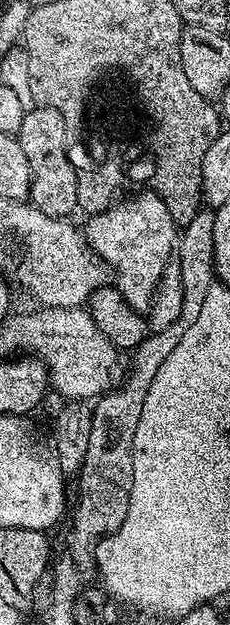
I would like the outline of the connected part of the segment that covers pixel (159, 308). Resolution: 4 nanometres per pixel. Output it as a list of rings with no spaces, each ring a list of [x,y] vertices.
[[[138,190],[127,200],[111,203],[104,212],[95,212],[84,227],[88,246],[98,255],[116,279],[116,287],[130,306],[144,319],[151,329],[172,326],[180,318],[180,306],[184,300],[184,286],[180,286],[180,226],[172,218],[168,206],[155,192]]]

